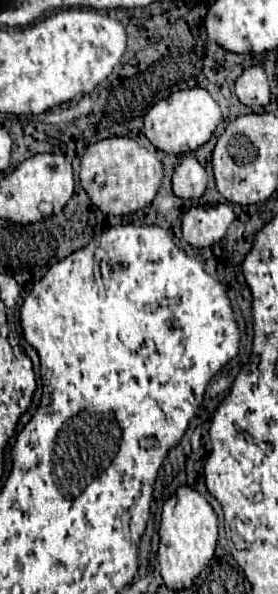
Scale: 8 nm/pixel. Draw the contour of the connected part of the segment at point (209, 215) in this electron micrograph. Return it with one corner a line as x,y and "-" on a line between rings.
228,203
196,205
182,217
182,235
194,247
210,247
226,235
232,221
234,211

